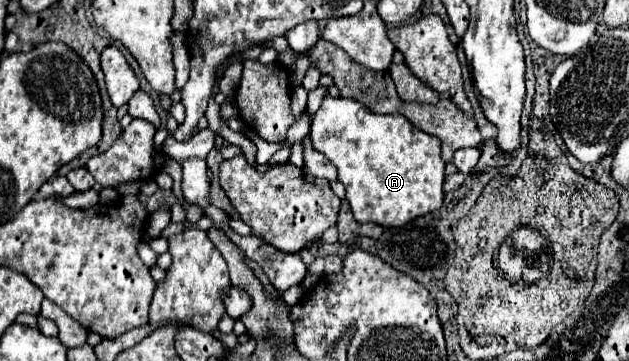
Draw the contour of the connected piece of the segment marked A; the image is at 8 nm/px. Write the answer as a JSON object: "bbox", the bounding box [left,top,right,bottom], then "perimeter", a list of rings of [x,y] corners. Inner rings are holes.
{"bbox":[311,97,445,227],"perimeter":[[[325,97],[311,125],[311,143],[315,151],[323,153],[335,167],[337,179],[345,185],[345,197],[351,205],[353,217],[359,223],[377,223],[383,227],[403,227],[415,217],[437,211],[443,203],[445,163],[439,151],[439,139],[413,131],[415,127],[403,115],[377,115],[357,101]]]}

